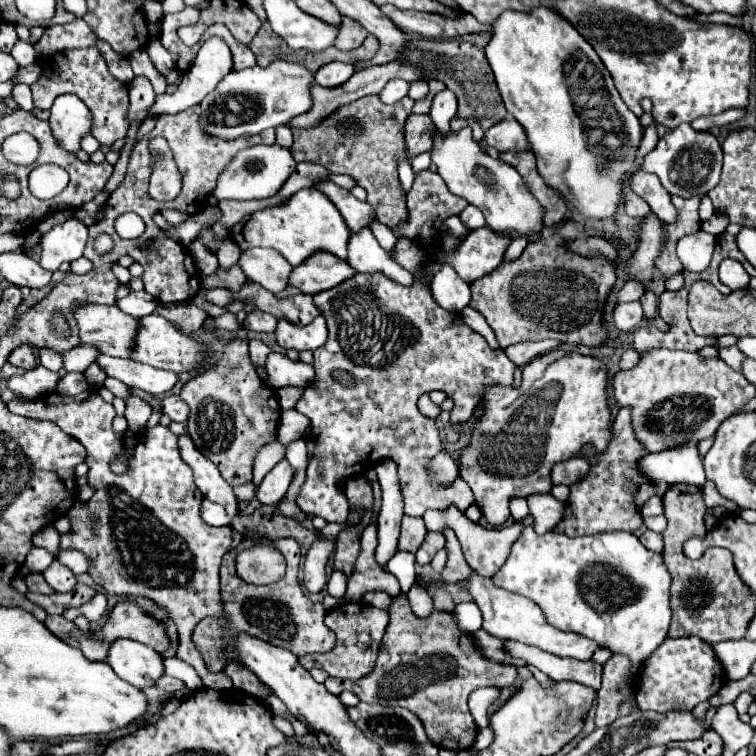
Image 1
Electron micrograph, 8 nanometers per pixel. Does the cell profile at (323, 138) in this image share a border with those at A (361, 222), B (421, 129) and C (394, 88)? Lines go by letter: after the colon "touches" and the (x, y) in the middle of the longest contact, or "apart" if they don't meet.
A: touches (372, 208)
B: touches (403, 135)
C: touches (390, 103)

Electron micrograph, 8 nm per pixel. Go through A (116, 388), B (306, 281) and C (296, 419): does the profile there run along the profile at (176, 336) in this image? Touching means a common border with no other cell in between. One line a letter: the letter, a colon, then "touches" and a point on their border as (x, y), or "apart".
A: apart
B: apart
C: apart

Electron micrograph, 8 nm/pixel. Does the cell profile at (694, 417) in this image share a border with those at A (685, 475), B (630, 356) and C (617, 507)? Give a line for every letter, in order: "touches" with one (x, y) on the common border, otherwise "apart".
A: touches (673, 446)
B: touches (632, 368)
C: touches (633, 428)

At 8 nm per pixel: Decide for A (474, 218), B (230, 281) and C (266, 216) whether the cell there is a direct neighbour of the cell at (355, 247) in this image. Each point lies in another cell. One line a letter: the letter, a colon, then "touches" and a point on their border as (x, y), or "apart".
A: apart
B: apart
C: touches (347, 247)

